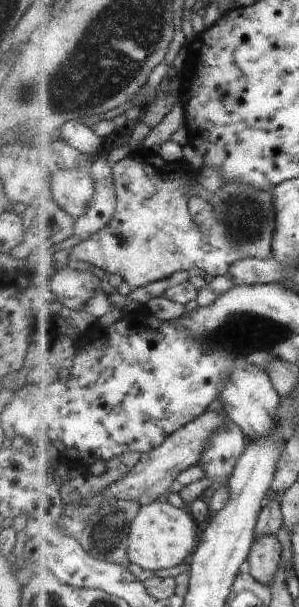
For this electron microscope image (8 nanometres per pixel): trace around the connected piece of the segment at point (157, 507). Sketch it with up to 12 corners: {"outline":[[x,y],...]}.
{"outline":[[144,504],[131,562],[155,572],[196,551],[199,528],[183,507]]}

